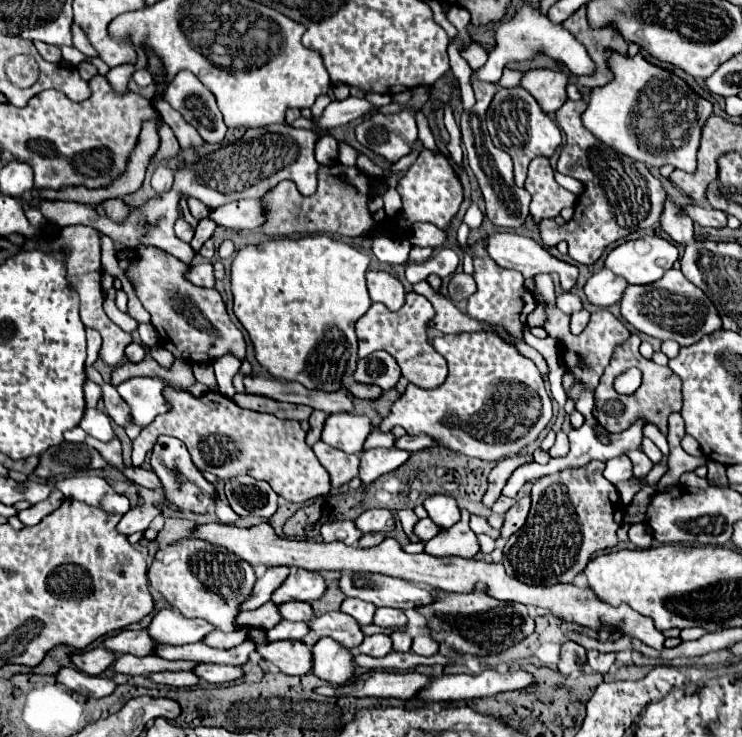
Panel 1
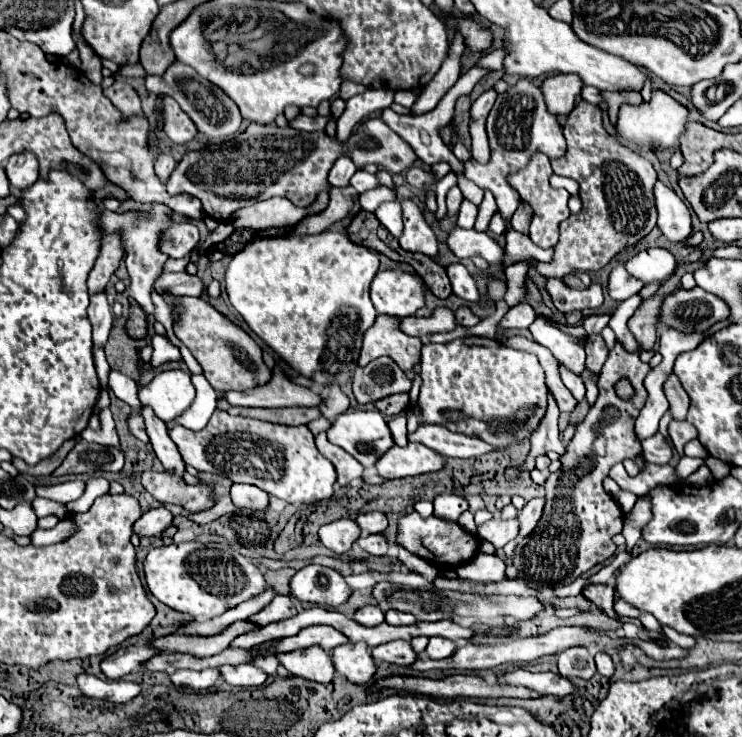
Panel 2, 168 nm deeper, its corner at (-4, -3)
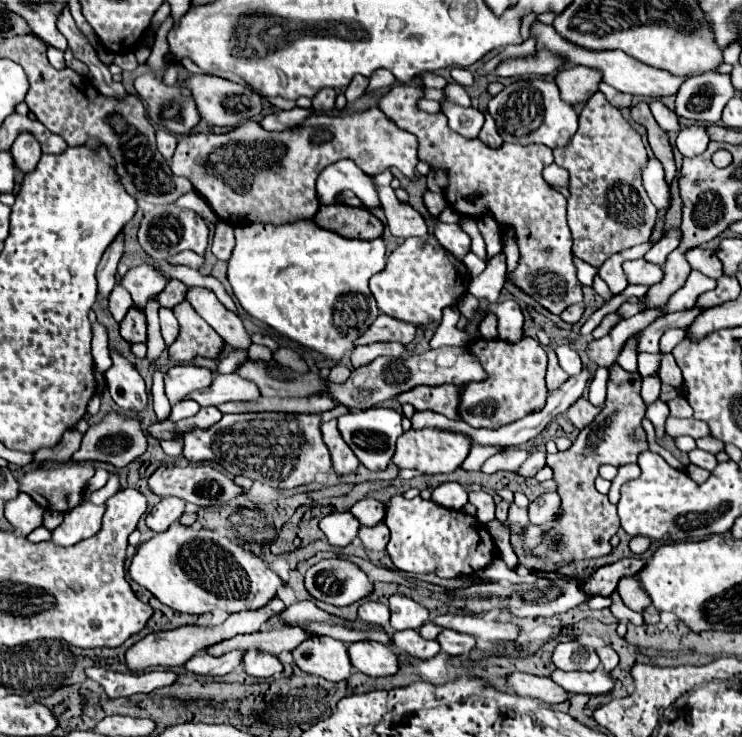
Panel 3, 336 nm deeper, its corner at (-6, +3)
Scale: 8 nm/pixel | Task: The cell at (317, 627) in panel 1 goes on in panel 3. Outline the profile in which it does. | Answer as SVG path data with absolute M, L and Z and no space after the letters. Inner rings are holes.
M289 626L289 628L273 628L267 632L253 632L249 636L235 636L229 640L223 640L221 644L215 644L211 648L207 648L207 652L211 656L221 656L229 650L263 650L263 652L271 652L271 654L279 654L283 650L295 650L303 640L307 640L309 636L297 628L297 626Z

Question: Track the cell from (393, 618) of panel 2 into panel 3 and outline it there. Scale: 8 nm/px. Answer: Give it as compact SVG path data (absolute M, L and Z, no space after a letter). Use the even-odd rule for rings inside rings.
M393 594L389 598L389 608L393 630L419 630L429 620L429 610L403 594Z

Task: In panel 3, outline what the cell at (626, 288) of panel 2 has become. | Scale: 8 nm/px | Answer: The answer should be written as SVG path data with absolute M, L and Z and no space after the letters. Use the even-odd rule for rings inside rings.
M643 258L625 262L623 268L625 268L629 284L647 284L647 286L653 286L653 284L659 284L661 276L663 276L663 266L649 264Z

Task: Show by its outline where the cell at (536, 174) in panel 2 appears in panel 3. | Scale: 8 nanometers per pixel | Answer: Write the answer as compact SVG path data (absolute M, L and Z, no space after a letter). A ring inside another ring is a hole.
M397 84L379 100L377 106L397 128L417 136L419 160L427 162L431 170L443 170L447 174L449 184L445 188L445 200L455 212L459 212L461 216L469 216L469 218L483 218L491 214L501 230L505 228L513 230L521 258L517 262L517 268L507 274L507 282L515 284L519 290L529 294L551 314L561 314L567 306L581 302L583 292L581 292L581 282L577 280L577 268L573 264L573 252L571 252L573 238L571 238L571 232L567 226L567 214L565 214L567 200L565 196L549 188L549 184L541 176L541 170L553 162L551 148L541 146L541 144L529 144L529 146L503 144L501 148L495 150L483 144L481 140L467 140L447 126L447 118L443 112L427 114L417 108L417 102L423 98L423 94L425 94L423 86Z

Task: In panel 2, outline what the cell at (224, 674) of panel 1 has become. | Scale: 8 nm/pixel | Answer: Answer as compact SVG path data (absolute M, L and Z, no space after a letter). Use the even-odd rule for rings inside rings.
M251 664L223 666L223 668L219 668L219 672L227 684L241 686L241 688L257 688L257 686L263 686L267 680L267 674Z

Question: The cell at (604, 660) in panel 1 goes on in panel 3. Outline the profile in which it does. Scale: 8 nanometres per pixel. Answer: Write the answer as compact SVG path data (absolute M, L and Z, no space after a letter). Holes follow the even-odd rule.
M601 646L601 648L597 648L597 654L599 654L599 658L601 658L601 664L603 664L605 672L611 672L611 670L619 664L619 656L617 656L617 652L615 652L611 646Z

